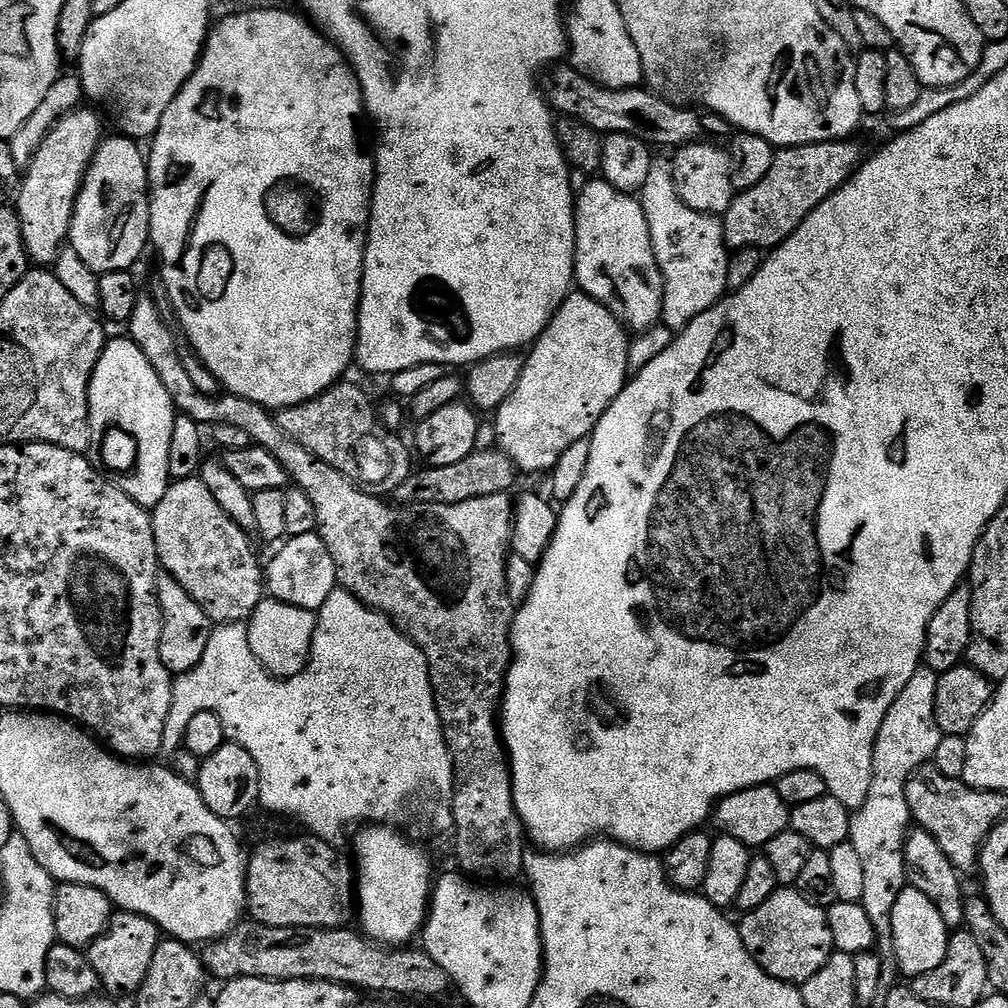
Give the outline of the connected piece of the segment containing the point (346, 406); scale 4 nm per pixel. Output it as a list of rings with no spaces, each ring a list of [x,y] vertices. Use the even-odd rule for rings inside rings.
[[[341,382],[325,390],[321,396],[315,396],[313,400],[307,400],[293,408],[279,409],[276,421],[289,438],[298,442],[298,446],[310,450],[310,454],[326,462],[326,466],[334,466],[334,470],[356,483],[357,488],[363,488],[374,496],[384,498],[395,494],[398,486],[402,486],[402,482],[406,482],[406,478],[410,478],[414,471],[413,449],[409,445],[407,448],[396,437],[397,433],[384,425],[378,408],[372,405],[371,398],[356,384]]]

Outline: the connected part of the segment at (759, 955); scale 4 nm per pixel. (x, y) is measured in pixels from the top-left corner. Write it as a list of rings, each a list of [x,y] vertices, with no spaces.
[[[795,887],[777,888],[758,910],[745,912],[739,918],[740,937],[754,962],[758,962],[766,974],[782,982],[804,984],[832,957],[834,947],[827,911],[814,906],[814,902],[806,902]]]

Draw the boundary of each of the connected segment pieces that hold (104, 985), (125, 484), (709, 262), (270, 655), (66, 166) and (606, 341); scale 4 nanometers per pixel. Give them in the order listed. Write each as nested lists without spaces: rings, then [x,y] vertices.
[[[117,911],[108,923],[108,928],[86,949],[90,966],[94,966],[94,974],[98,974],[100,979],[100,988],[113,992],[108,993],[113,997],[135,997],[142,982],[146,982],[150,962],[154,959],[154,950],[158,950],[161,939],[159,926],[150,918],[133,912]]]
[[[123,339],[105,343],[88,387],[92,448],[108,479],[134,502],[151,510],[162,502],[170,483],[170,438],[178,413],[146,354],[132,339]]]
[[[653,159],[650,174],[641,186],[638,199],[646,214],[646,226],[650,226],[650,242],[654,246],[654,258],[658,258],[658,270],[662,270],[664,279],[664,297],[662,298],[662,323],[675,334],[679,334],[698,314],[706,314],[719,300],[724,299],[728,287],[728,257],[730,249],[724,240],[724,221],[720,216],[711,216],[698,210],[690,210],[676,189],[672,177],[672,166],[667,159]]]
[[[265,598],[258,602],[254,614],[246,621],[250,650],[260,665],[277,678],[297,676],[308,667],[312,653],[312,643],[316,633],[317,613],[299,606],[287,605],[286,602]]]
[[[80,106],[61,116],[38,146],[18,185],[14,207],[20,215],[22,238],[33,265],[55,265],[60,252],[69,243],[80,187],[84,184],[84,176],[94,154],[106,136],[104,124],[100,121],[101,113],[96,112]]]
[[[573,290],[568,293],[568,296],[562,302],[562,306],[554,314],[552,321],[546,326],[544,333],[538,337],[535,344],[531,345],[524,362],[522,378],[518,378],[518,386],[514,386],[514,394],[510,394],[510,398],[506,398],[506,402],[502,402],[502,406],[497,408],[494,413],[497,440],[495,443],[498,445],[499,451],[505,452],[505,454],[512,459],[513,464],[516,465],[521,473],[551,473],[556,465],[560,463],[562,454],[566,450],[570,450],[570,446],[574,446],[574,442],[586,440],[591,437],[592,431],[596,428],[596,423],[602,418],[602,414],[606,414],[606,410],[612,405],[614,398],[618,398],[618,394],[623,390],[625,384],[627,384],[630,379],[630,373],[628,371],[629,341],[629,329],[621,324],[619,318],[617,318],[609,308],[602,306],[602,302],[598,302],[593,296],[587,296],[586,293],[579,290]]]

